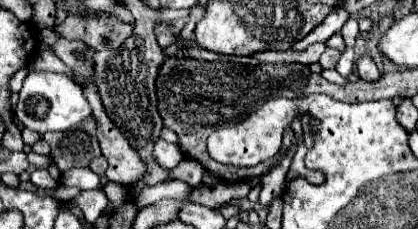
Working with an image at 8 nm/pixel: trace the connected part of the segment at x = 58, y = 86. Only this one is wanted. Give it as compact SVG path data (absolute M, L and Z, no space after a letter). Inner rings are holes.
M34 71L28 73L24 79L24 85L20 89L20 101L16 105L16 117L18 121L40 135L48 131L66 131L68 127L76 127L82 119L90 117L92 109L88 99L82 95L82 87L76 85L68 75L60 73L46 73L46 71Z

